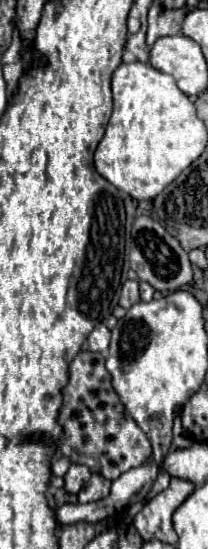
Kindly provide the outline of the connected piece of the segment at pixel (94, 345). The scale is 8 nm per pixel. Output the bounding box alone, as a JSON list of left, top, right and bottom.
[88,322,110,354]

